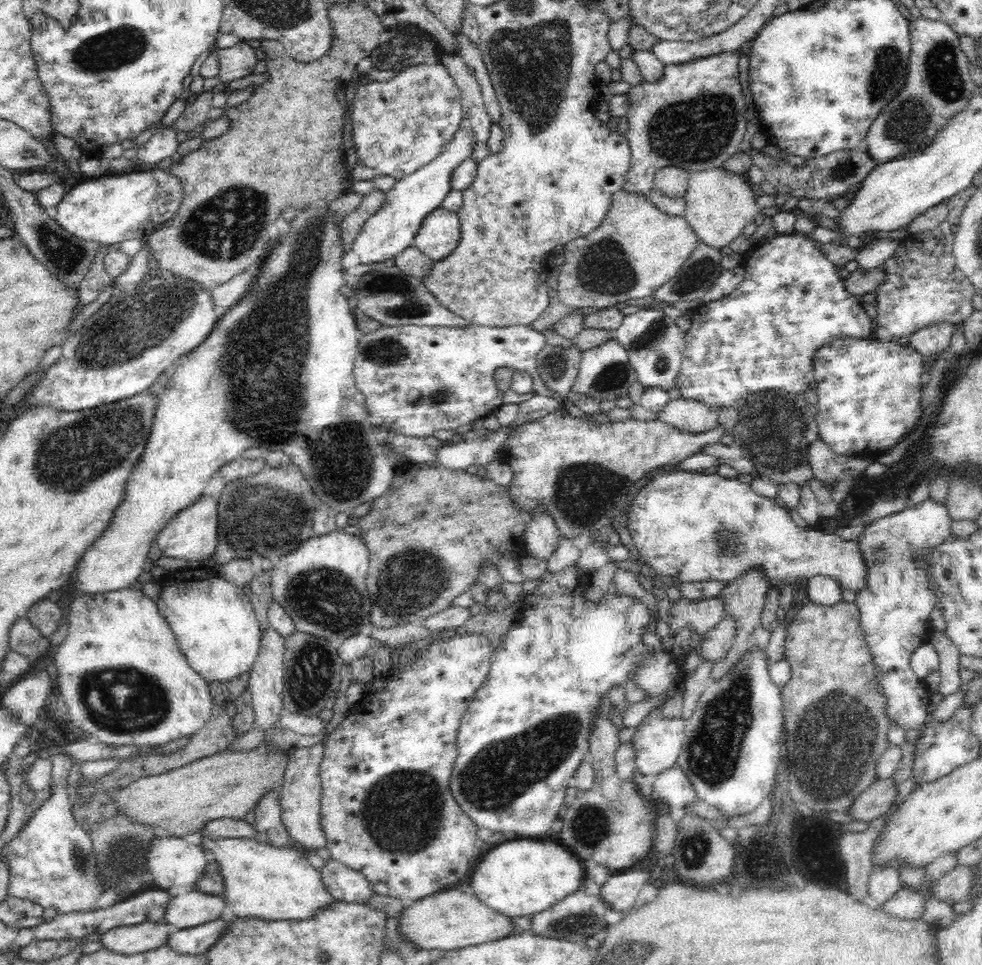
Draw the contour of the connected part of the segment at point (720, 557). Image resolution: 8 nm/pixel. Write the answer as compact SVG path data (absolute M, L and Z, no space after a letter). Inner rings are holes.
M661 470L631 500L628 530L641 558L659 575L672 576L680 582L721 580L729 583L757 566L763 570L772 588L776 588L779 582L793 582L812 576L834 578L854 593L865 587L868 567L857 540L842 540L836 534L826 534L811 527L800 528L792 521L787 507L753 492L749 479L726 478L717 473Z

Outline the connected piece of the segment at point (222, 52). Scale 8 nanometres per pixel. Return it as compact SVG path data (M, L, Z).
M243 42L231 48L218 49L219 78L221 82L229 83L238 78L253 74L257 58L254 48Z

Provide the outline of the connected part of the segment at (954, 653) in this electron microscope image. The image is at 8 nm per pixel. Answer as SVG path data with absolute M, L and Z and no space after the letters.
M932 631L931 643L939 654L939 672L940 682L937 693L940 696L948 696L958 690L963 683L960 680L959 658L962 655L952 642L952 639L946 635L945 631Z

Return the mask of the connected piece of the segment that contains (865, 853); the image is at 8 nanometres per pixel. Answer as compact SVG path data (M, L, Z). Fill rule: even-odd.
M892 810L870 821L869 827L864 832L840 832L839 848L847 867L848 893L858 902L867 903L868 880L872 870L871 848L890 813Z

